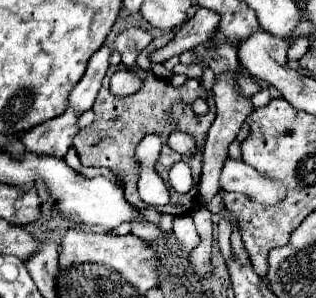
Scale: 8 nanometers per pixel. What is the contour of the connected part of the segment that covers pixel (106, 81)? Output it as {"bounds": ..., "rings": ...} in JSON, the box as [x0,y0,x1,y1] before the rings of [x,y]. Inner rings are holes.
{"bounds":[73,64,215,208],"rings":[[[119,64],[117,66],[110,65],[109,69],[103,79],[101,90],[97,94],[97,100],[93,104],[93,112],[95,112],[95,120],[91,126],[87,126],[85,130],[81,130],[75,138],[73,138],[73,148],[77,150],[79,154],[79,160],[83,166],[107,166],[111,168],[123,182],[125,186],[125,196],[127,200],[131,202],[131,206],[135,208],[149,208],[137,194],[137,186],[135,186],[135,170],[133,170],[133,148],[135,144],[145,136],[145,134],[157,134],[161,136],[163,140],[163,150],[161,150],[161,156],[159,156],[159,162],[155,166],[157,174],[163,178],[165,184],[167,182],[167,172],[171,168],[173,162],[177,160],[183,160],[191,166],[193,170],[193,180],[197,184],[199,180],[199,174],[201,174],[201,144],[205,142],[205,136],[207,136],[207,130],[211,126],[211,122],[215,120],[215,108],[213,108],[213,100],[207,100],[209,102],[209,112],[205,116],[197,116],[191,106],[197,98],[205,98],[205,88],[201,84],[201,80],[187,80],[181,88],[173,88],[169,82],[157,78],[154,73],[144,72],[136,64],[132,71],[143,80],[143,88],[131,96],[125,96],[125,98],[119,98],[119,96],[113,96],[110,92],[110,80],[111,76],[120,70],[127,69],[125,65]],[[175,100],[181,100],[185,102],[185,116],[180,118],[178,122],[169,122],[167,120],[167,110],[169,106],[175,102]],[[171,132],[186,132],[195,137],[197,140],[197,152],[193,156],[181,156],[177,154],[175,150],[171,150],[167,146],[167,138]]]}

